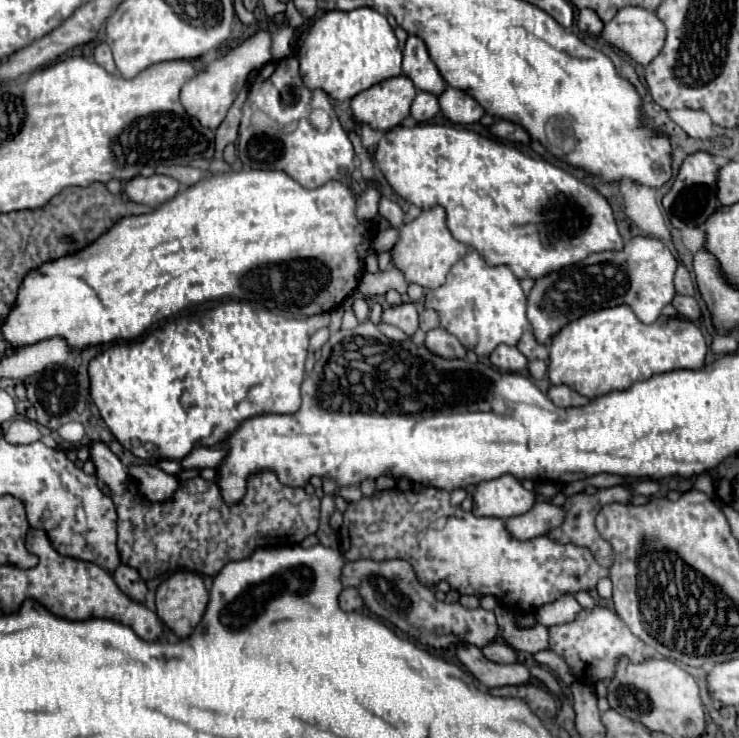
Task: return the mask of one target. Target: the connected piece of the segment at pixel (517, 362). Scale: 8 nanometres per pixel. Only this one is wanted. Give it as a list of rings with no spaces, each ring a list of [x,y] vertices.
[[[497,346],[491,352],[491,364],[503,372],[521,372],[527,366],[527,358],[515,346]]]

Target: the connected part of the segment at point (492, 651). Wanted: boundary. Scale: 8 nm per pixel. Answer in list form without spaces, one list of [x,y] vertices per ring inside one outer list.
[[[491,642],[487,646],[481,648],[483,650],[483,656],[491,662],[497,662],[497,664],[513,664],[517,662],[517,656],[515,656],[515,650],[511,646],[507,646],[505,642]]]

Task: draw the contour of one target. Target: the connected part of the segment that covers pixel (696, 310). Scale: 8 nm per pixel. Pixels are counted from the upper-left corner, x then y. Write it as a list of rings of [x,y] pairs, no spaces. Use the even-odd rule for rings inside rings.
[[[675,296],[673,306],[679,310],[679,314],[681,314],[683,318],[687,318],[687,320],[691,320],[691,322],[697,320],[697,318],[701,318],[701,308],[699,308],[699,304],[697,304],[695,298]]]

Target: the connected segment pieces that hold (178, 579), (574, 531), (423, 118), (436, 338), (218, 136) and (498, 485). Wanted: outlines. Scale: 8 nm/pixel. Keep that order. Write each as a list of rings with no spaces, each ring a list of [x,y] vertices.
[[[177,572],[157,588],[155,604],[159,618],[185,638],[199,624],[209,602],[209,592],[199,574]]]
[[[613,486],[613,488],[605,488],[605,490],[599,490],[595,494],[575,494],[575,496],[569,496],[563,504],[563,510],[565,510],[565,520],[561,526],[553,528],[551,532],[547,532],[547,536],[555,542],[561,542],[561,544],[577,544],[577,546],[585,546],[591,550],[591,554],[597,558],[597,562],[601,562],[601,566],[609,566],[609,562],[613,560],[613,552],[611,552],[611,546],[597,534],[595,530],[595,516],[597,512],[601,510],[601,506],[609,504],[609,502],[619,502],[619,504],[631,504],[631,498],[633,494],[623,488],[623,486]]]
[[[417,92],[413,104],[411,104],[411,118],[415,122],[427,122],[439,112],[439,102],[437,96],[431,92]]]
[[[441,326],[427,332],[425,346],[433,350],[433,354],[441,354],[443,358],[465,358],[463,344],[453,334],[443,330]]]
[[[243,88],[239,92],[239,96],[235,98],[233,106],[227,112],[227,118],[215,130],[215,148],[217,150],[223,150],[227,144],[237,140],[237,130],[239,130],[239,120],[241,120],[241,106],[243,106],[245,98],[247,98],[247,88]]]
[[[509,474],[495,480],[479,482],[473,492],[473,514],[495,516],[507,520],[525,514],[535,504],[535,494],[525,490],[521,482]]]

